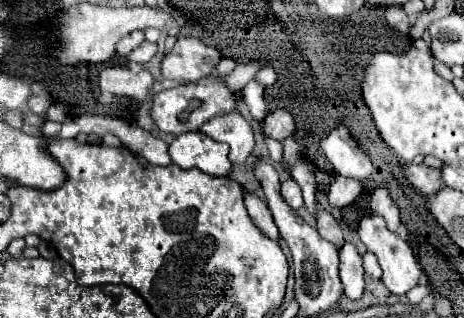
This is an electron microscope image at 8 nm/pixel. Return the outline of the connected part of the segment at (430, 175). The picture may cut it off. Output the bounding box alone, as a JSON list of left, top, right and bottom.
[403,164,443,196]

